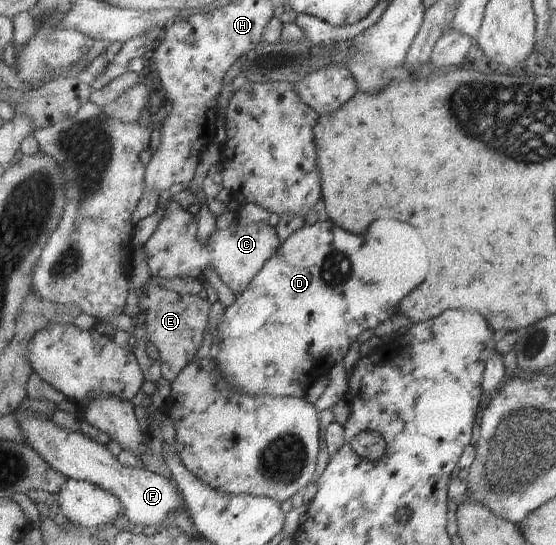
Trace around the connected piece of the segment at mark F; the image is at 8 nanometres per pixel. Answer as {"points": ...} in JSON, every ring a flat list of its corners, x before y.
{"points":[[21,410,16,415,23,435,27,437,29,445,41,458,68,478,93,482,114,493,121,501,123,512,131,524,156,525,158,529,161,529,161,523,167,519,169,511,181,505,183,495,175,482,165,476,153,473,145,467,124,466,118,460,118,456,113,455,105,445,101,445,84,433,61,427,43,415,37,415,37,413,27,415]]}

